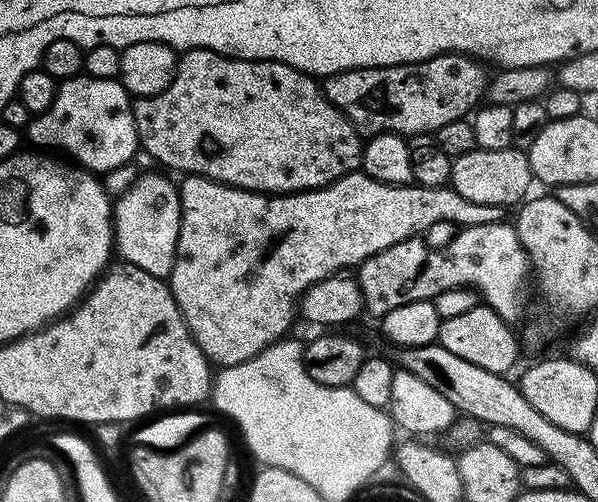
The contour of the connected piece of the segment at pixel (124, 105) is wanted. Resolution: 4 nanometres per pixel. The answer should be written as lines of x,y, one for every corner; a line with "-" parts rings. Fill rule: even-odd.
85,72
59,81
52,108
31,117
24,138
39,151
57,152
73,160
79,167
99,175
131,165
140,150
138,125
134,119
134,104
130,93
118,78
100,80

